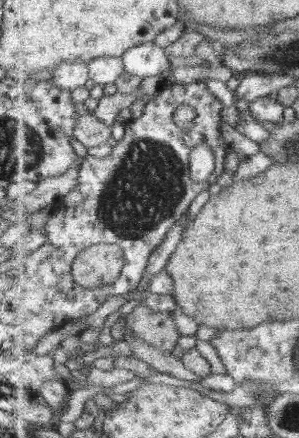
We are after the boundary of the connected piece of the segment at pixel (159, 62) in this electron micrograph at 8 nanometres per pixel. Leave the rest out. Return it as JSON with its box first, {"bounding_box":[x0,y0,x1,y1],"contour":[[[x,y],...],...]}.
{"bounding_box":[122,41,172,78],"contour":[[[155,41],[128,49],[122,57],[125,70],[142,78],[162,75],[164,71],[172,69],[164,48],[158,46]]]}

